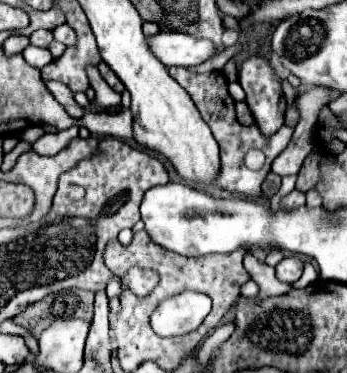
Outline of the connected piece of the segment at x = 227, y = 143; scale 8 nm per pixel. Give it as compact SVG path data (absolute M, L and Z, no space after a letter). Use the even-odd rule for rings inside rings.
M230 46L226 48L224 52L220 52L218 56L214 56L212 60L206 60L204 64L200 66L194 66L190 70L188 68L168 68L168 74L182 86L186 88L186 92L192 96L196 108L200 110L202 118L206 120L206 124L212 128L212 134L214 138L218 140L220 144L220 172L216 176L216 186L220 186L222 190L228 190L228 192L238 192L238 194L244 194L244 196L250 196L250 198L256 198L262 194L260 186L266 178L266 174L270 172L270 164L272 160L290 144L292 140L292 128L290 126L282 126L276 134L268 136L268 142L266 142L266 136L262 136L262 132L256 128L256 130L248 130L246 126L240 126L238 120L236 120L236 112L234 112L234 100L228 92L228 82L226 78L216 72L216 70L222 70L224 64L238 52L238 46ZM196 72L206 72L206 74L196 74ZM252 148L258 148L266 154L266 160L264 160L264 166L260 170L250 170L246 164L244 164L244 156L248 150Z

